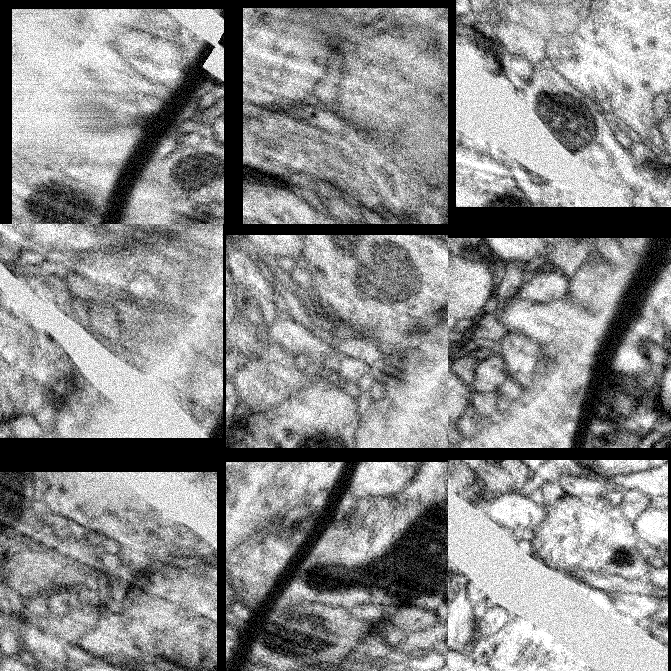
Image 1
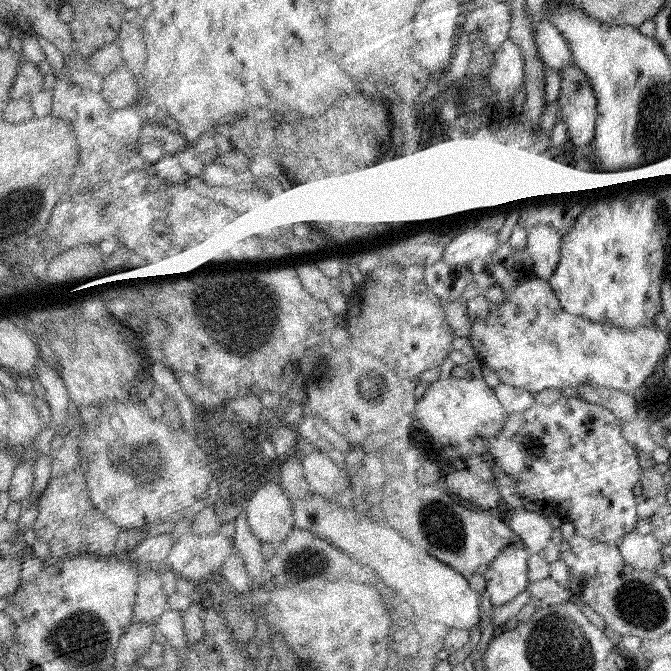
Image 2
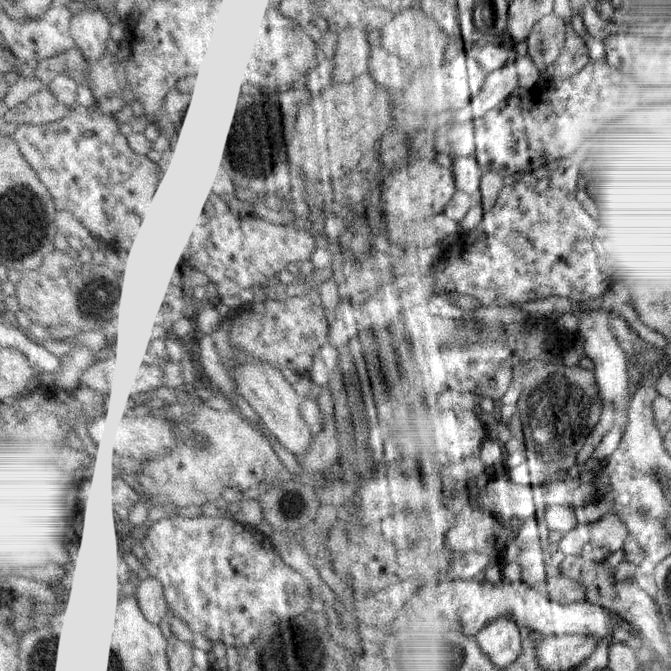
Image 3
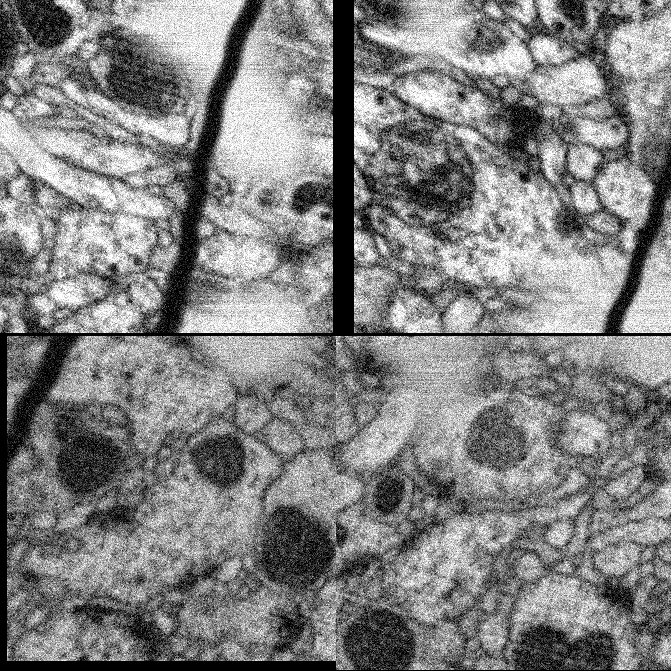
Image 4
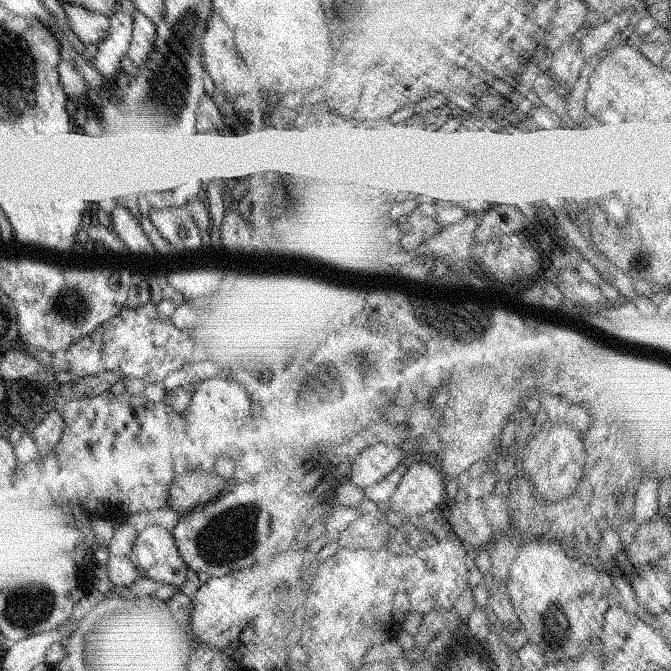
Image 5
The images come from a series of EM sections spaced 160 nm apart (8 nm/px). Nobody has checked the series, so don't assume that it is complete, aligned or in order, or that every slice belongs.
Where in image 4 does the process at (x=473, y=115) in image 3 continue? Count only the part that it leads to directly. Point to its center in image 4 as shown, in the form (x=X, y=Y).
(x=469, y=41)

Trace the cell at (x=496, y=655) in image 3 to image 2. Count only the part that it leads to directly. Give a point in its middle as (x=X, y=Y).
(x=512, y=573)

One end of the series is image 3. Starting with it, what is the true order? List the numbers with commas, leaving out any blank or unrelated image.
3, 4, 1, 2, 5

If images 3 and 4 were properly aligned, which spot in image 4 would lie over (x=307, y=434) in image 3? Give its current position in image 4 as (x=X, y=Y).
(x=372, y=422)

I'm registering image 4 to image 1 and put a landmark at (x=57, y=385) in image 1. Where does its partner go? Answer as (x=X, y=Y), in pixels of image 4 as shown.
(x=356, y=356)

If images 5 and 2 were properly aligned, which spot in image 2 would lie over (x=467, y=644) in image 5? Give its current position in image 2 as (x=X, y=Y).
(x=185, y=664)

